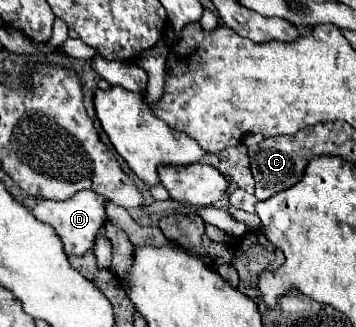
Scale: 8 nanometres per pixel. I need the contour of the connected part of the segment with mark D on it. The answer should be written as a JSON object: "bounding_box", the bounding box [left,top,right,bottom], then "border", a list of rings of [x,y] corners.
{"bounding_box":[32,191,106,255],"border":[[[80,191],[68,201],[38,201],[38,205],[32,209],[34,217],[42,223],[50,223],[56,233],[60,235],[64,243],[66,255],[84,255],[86,251],[92,251],[94,239],[102,225],[106,223],[106,211],[104,211],[106,199],[92,193],[92,191]]]}

